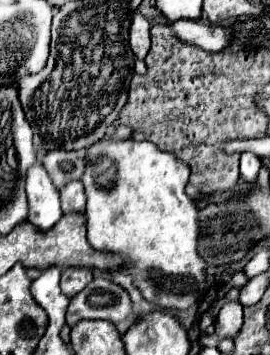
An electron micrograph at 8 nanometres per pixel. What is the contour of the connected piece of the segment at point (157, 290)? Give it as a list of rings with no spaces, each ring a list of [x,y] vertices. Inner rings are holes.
[[[100,139],[86,149],[86,169],[82,183],[86,187],[86,217],[88,217],[88,243],[94,249],[104,249],[126,257],[132,265],[124,269],[142,291],[144,299],[164,309],[188,309],[198,301],[198,289],[204,287],[204,261],[196,251],[198,245],[198,207],[184,193],[188,183],[188,165],[176,155],[160,151],[154,143],[132,139]]]

